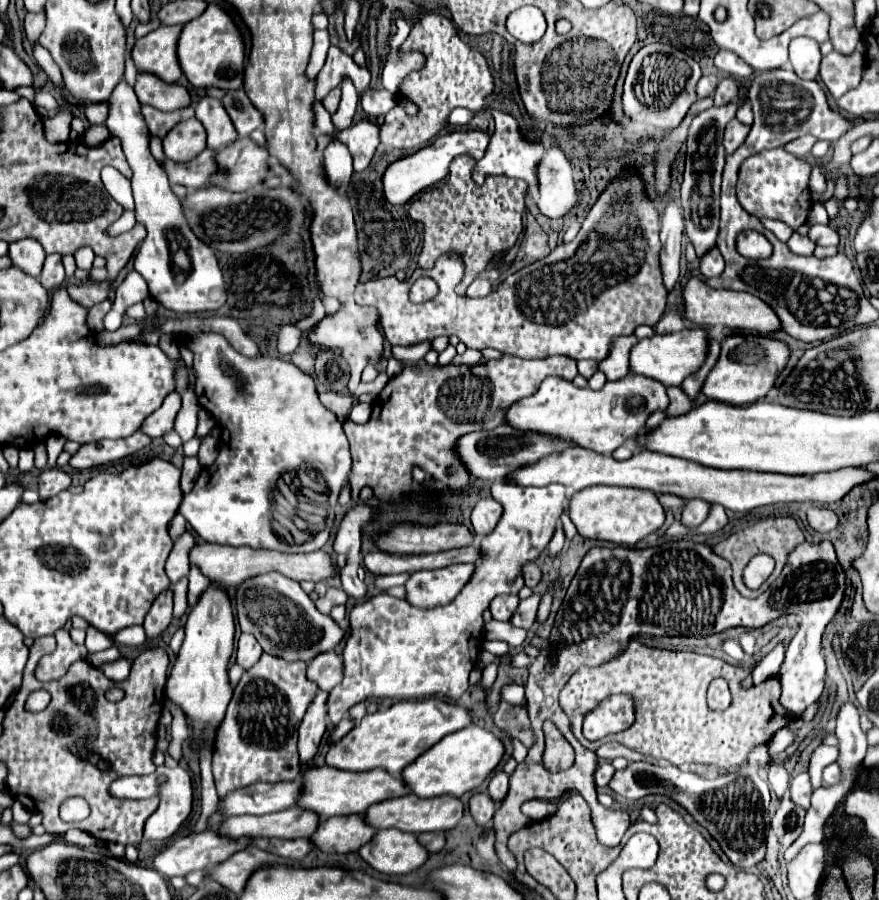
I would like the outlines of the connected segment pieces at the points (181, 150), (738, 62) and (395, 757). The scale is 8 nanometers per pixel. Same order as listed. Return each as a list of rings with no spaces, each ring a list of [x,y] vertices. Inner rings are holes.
[[[186,119],[172,127],[168,135],[162,139],[164,155],[176,163],[194,159],[200,151],[206,149],[206,135],[204,127],[198,119]]]
[[[720,51],[714,57],[714,65],[720,71],[726,71],[728,75],[734,75],[734,77],[740,77],[740,79],[748,79],[752,75],[752,67],[748,67],[748,63],[732,51]]]
[[[440,699],[428,701],[398,701],[386,711],[366,715],[354,729],[336,741],[326,753],[326,765],[344,771],[384,769],[390,775],[400,775],[406,765],[420,757],[426,749],[438,743],[444,735],[458,731],[470,723],[470,713],[458,705]]]

